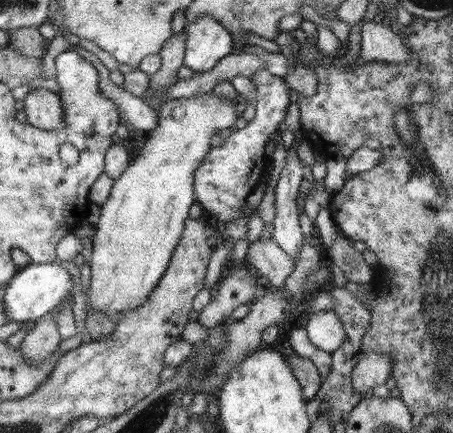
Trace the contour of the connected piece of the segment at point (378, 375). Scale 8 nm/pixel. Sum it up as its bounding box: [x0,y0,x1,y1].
[351,351,391,393]

